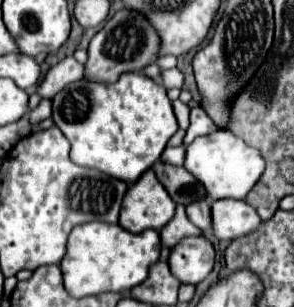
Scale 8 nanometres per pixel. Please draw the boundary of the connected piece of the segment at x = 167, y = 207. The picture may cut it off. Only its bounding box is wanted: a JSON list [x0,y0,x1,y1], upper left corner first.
[119,169,175,233]

